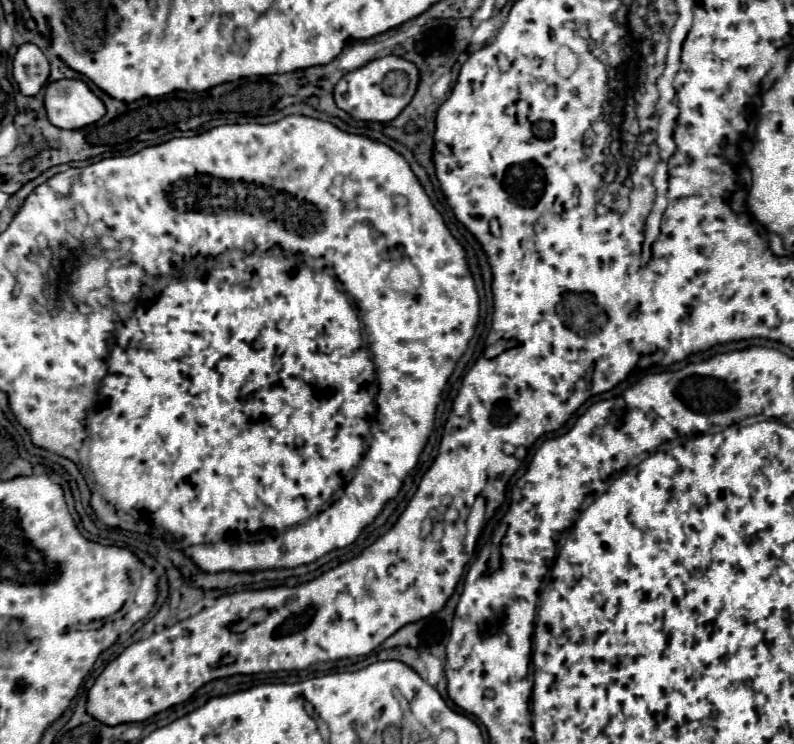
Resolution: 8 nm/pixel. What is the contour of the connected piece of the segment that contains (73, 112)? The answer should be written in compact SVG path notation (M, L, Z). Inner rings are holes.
M56 80L46 86L46 112L54 126L78 130L98 122L104 114L104 102L88 88L84 80Z

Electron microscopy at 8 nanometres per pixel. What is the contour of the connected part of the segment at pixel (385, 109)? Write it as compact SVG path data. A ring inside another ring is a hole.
M384 56L344 74L334 88L334 100L338 108L348 112L356 120L390 122L404 110L404 106L408 106L418 88L418 80L418 68L412 62L400 56Z

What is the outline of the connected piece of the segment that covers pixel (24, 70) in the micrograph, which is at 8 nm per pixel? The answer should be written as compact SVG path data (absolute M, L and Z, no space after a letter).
M22 44L14 56L12 76L20 86L24 96L34 96L40 92L44 82L48 80L50 64L48 58L36 44Z

